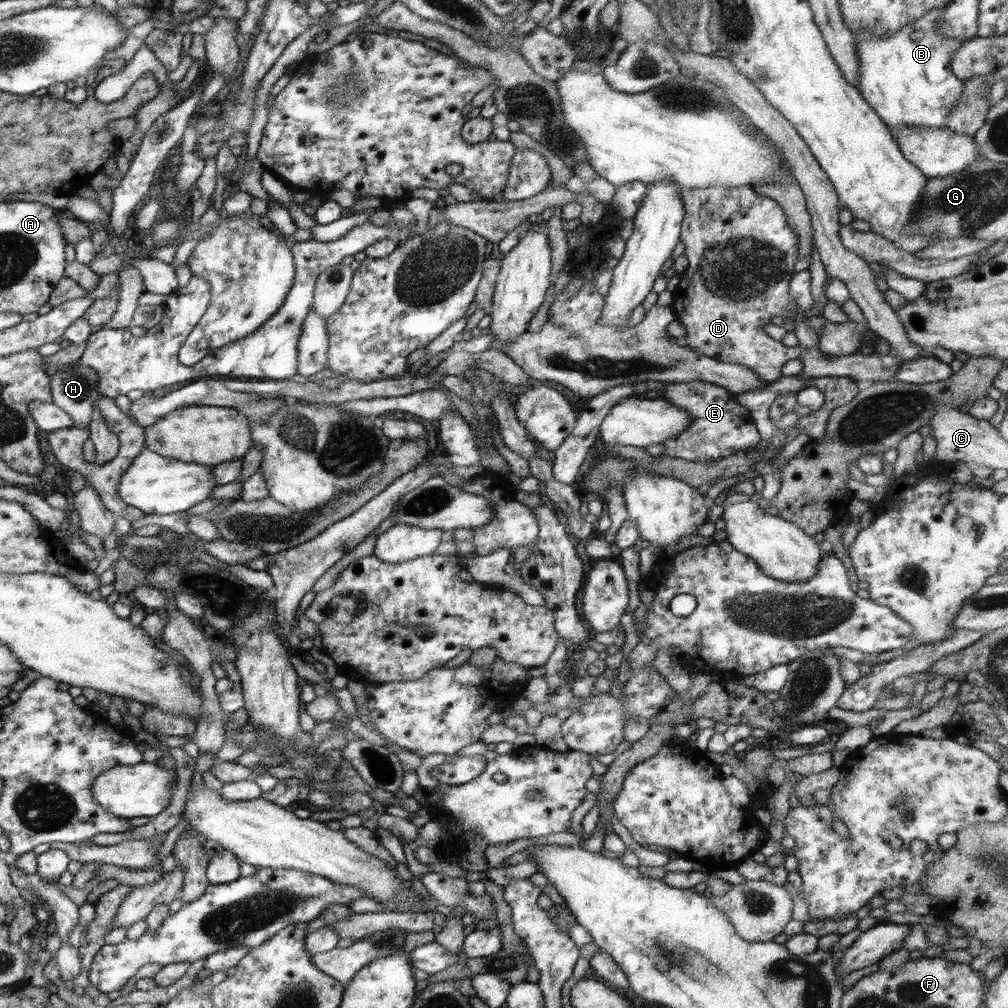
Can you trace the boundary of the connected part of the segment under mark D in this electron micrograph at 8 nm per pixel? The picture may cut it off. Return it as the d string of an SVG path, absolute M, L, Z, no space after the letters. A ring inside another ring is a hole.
M737 186L734 189L724 189L723 187L709 187L704 189L681 189L679 197L682 199L684 218L681 222L680 242L684 244L684 256L688 258L688 266L680 276L680 282L676 289L672 292L673 303L672 311L676 313L676 317L686 328L686 337L682 339L690 349L706 356L712 357L718 361L738 364L752 370L760 381L766 383L776 382L778 378L782 378L782 367L789 360L798 359L801 354L801 348L797 345L795 348L784 346L781 341L770 338L764 332L764 326L767 327L774 317L787 317L788 311L798 311L798 304L794 302L794 298L790 295L790 279L795 275L794 264L799 260L799 238L797 232L788 224L783 208L771 198L764 196L755 189L748 186Z

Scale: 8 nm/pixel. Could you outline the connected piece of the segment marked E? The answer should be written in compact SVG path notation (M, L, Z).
M700 380L668 383L661 392L661 398L682 407L691 416L690 427L686 431L660 443L665 446L663 454L667 457L708 462L734 453L742 454L745 450L755 448L761 441L750 413L733 399L733 393L717 384Z

